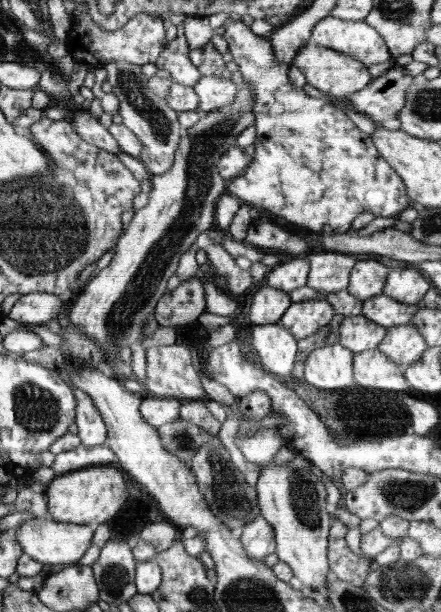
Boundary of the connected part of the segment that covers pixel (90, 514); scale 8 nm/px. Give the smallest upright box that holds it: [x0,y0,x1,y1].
[45,465,127,525]

